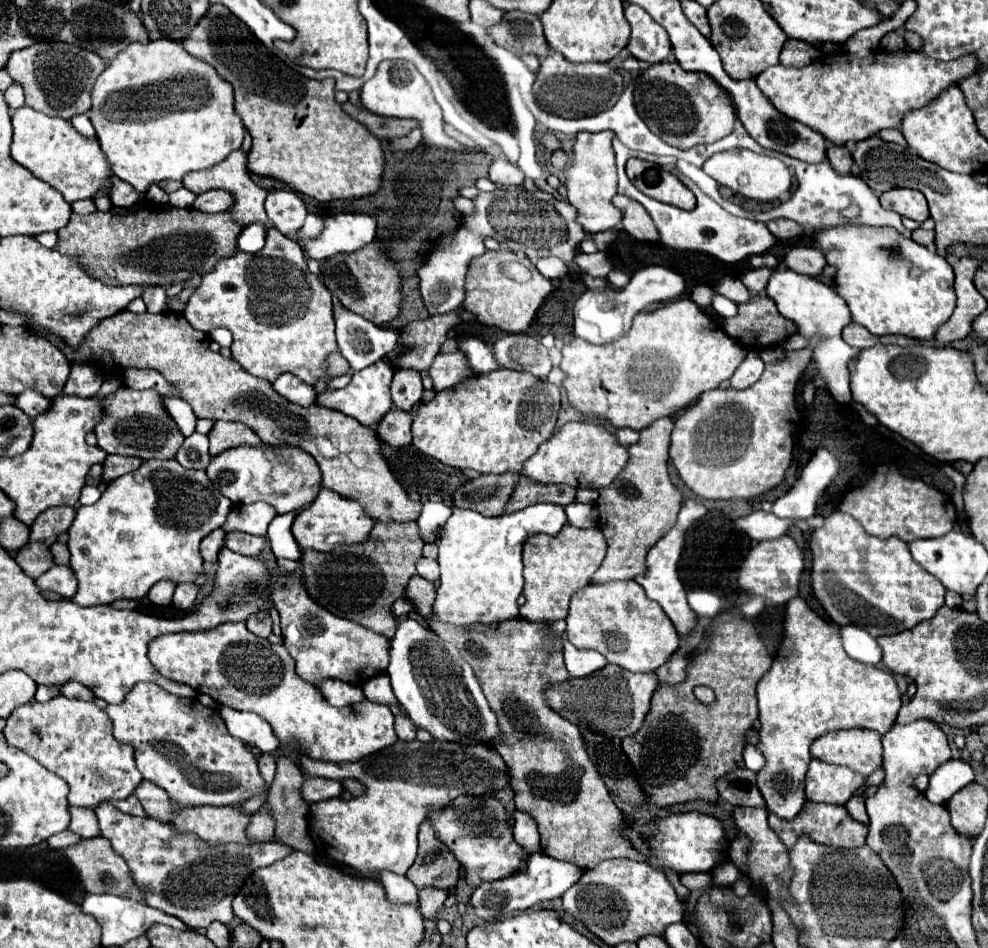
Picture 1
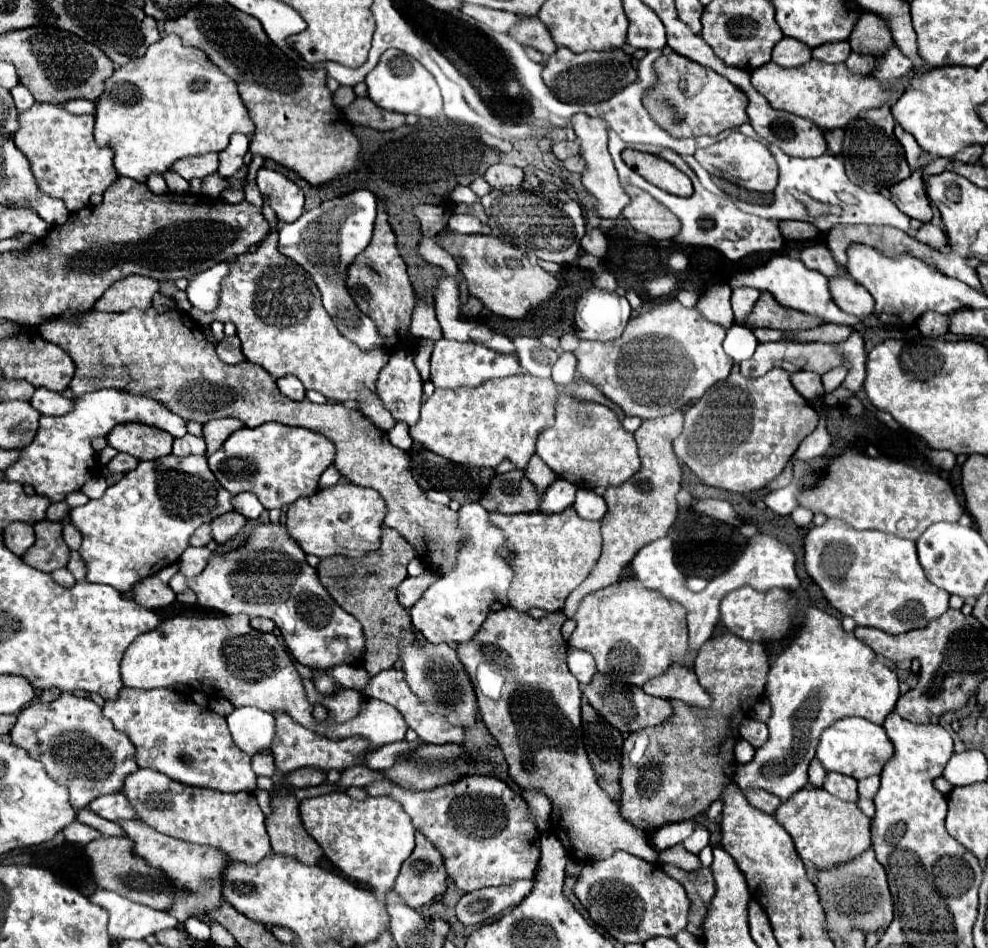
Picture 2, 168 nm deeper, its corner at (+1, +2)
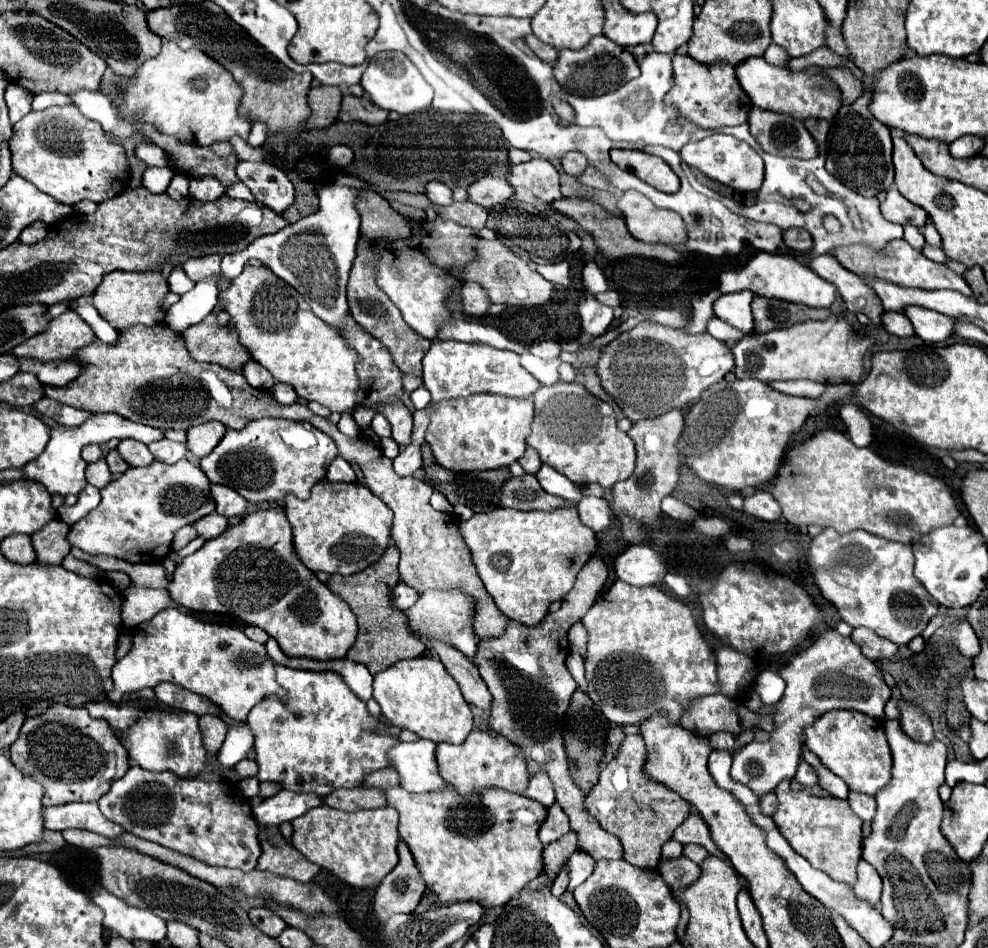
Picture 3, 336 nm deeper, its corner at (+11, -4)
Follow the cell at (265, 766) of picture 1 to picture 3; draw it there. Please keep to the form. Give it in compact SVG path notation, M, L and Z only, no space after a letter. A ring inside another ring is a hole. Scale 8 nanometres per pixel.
M249 758L241 760L239 764L235 764L235 772L239 774L239 778L249 778L249 776L257 776L257 764Z

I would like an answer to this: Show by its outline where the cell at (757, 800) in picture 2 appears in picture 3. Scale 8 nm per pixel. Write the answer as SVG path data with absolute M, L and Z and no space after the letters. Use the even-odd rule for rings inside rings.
M775 792L765 794L765 798L759 800L759 808L761 808L761 812L765 812L765 816L771 816L775 812L775 808L777 808L777 796L775 796Z

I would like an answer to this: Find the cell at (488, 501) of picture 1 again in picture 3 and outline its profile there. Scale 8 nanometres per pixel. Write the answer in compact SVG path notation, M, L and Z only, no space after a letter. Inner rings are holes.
M521 476L521 478L509 478L499 494L499 506L501 508L515 508L515 510L555 510L561 508L565 500L547 496L547 492L541 490L535 476Z

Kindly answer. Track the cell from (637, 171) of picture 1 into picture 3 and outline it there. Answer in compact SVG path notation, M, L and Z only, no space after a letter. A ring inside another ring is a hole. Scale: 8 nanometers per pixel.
M611 150L611 160L619 168L631 170L643 182L651 184L653 188L659 188L661 192L671 194L671 192L679 190L679 178L657 156L645 154L641 150Z

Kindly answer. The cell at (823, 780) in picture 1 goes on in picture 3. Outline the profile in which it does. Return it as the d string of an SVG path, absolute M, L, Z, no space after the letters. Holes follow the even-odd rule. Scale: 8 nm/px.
M801 760L799 770L797 770L797 774L795 774L795 780L797 780L799 784L803 784L803 786L815 786L815 784L817 784L817 774L815 774L815 770L813 770L805 760Z

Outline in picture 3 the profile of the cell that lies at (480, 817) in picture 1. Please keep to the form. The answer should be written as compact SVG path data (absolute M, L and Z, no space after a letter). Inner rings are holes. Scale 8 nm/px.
M395 786L385 792L385 798L387 806L393 806L399 812L399 834L407 842L425 884L433 894L439 896L441 902L451 904L463 900L479 900L487 908L505 906L509 900L519 896L521 888L543 868L543 846L537 838L537 832L547 816L547 810L531 798L501 788L485 788L461 796L451 786L423 794L413 794L401 786Z

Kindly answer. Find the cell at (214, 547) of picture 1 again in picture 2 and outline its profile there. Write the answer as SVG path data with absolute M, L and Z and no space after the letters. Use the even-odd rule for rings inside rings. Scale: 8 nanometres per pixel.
M201 524L195 532L193 532L193 536L191 536L191 546L207 546L209 542L211 542L211 526L209 524Z

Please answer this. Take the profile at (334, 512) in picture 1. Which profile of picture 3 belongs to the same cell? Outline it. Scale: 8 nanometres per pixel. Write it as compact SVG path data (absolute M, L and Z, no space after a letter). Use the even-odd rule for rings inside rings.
M321 480L313 486L307 500L287 496L285 514L293 530L295 552L299 560L313 572L339 572L343 576L355 574L361 568L377 562L385 548L391 544L389 528L393 512L359 482L333 484Z

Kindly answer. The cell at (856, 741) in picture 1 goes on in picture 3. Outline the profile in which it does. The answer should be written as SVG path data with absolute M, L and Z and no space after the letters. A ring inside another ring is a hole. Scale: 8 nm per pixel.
M833 710L823 714L805 730L805 746L819 756L821 764L843 778L849 790L875 796L891 778L891 752L883 722L853 710Z

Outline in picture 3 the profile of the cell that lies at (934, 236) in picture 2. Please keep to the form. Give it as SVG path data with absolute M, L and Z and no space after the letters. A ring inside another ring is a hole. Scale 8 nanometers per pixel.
M925 244L925 246L923 246L923 256L927 256L927 258L933 260L933 262L943 262L943 260L945 260L943 248L931 246L931 244Z

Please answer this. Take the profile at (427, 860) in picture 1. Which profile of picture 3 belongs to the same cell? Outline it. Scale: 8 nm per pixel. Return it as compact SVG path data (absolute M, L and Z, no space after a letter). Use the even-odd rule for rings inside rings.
M401 842L397 850L399 850L397 868L393 868L393 872L383 878L383 882L375 892L373 912L381 922L389 920L391 914L399 914L399 912L411 914L425 892L425 882L419 876L419 870L415 866L415 860L407 844Z

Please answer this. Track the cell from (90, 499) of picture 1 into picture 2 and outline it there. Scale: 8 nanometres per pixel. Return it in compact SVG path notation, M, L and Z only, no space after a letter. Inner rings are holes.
M91 478L89 482L85 482L85 486L81 488L83 494L87 494L89 498L101 498L107 490L107 482L105 478Z

